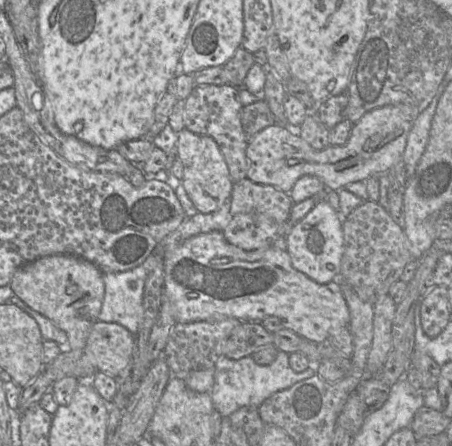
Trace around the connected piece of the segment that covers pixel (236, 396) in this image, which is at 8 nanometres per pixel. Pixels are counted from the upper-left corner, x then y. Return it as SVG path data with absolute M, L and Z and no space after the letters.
M279 351L276 359L270 365L257 364L252 356L239 360L229 359L220 355L215 364L214 386L211 390L211 398L214 409L223 417L227 417L238 409L251 406L259 406L273 394L287 390L296 383L316 375L317 366L309 366L303 372L296 373L289 364L289 354Z

